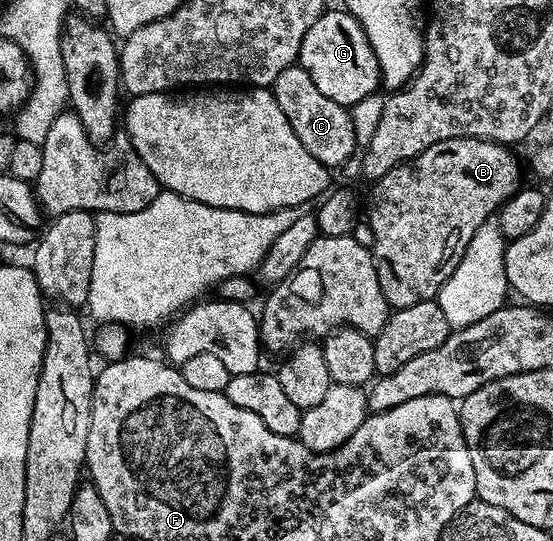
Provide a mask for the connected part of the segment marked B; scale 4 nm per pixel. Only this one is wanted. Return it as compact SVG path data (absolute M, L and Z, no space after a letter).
M474 137L443 139L443 143L435 143L431 147L427 147L427 151L423 151L418 157L414 157L412 161L404 161L402 165L389 169L387 175L380 177L372 186L373 218L368 224L375 235L375 243L371 252L373 262L377 268L377 274L379 275L379 287L383 287L383 295L393 309L411 307L411 303L423 303L424 301L434 300L439 287L443 287L443 283L447 283L447 279L451 279L451 271L455 271L455 267L459 267L459 259L463 259L463 255L467 251L467 243L471 243L471 239L475 239L475 231L479 231L479 227L483 227L483 223L496 214L497 210L504 205L505 200L517 192L519 188L519 182L517 182L517 161L509 153L512 152L506 146L500 145L498 141L484 141Z

